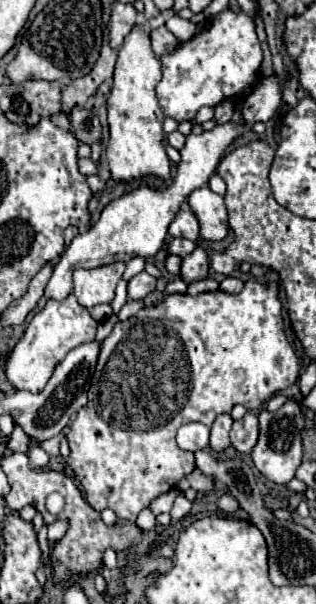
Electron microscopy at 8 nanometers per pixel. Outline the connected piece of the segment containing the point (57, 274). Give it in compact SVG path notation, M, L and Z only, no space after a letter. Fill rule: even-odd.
M272 74L270 78L264 78L254 90L252 94L246 98L244 108L242 108L242 122L234 124L234 122L226 122L216 126L210 132L202 132L200 136L190 134L186 138L186 146L180 150L180 162L176 166L176 176L172 180L172 184L168 188L150 188L150 186L140 186L116 200L112 200L100 214L98 222L92 224L84 234L78 234L68 250L60 256L54 274L46 286L46 298L54 298L54 300L64 300L73 290L72 272L76 268L98 268L104 266L106 262L128 262L134 256L142 256L142 258L152 258L162 246L164 246L164 238L166 238L166 230L168 224L174 220L174 216L180 210L180 204L190 196L192 190L202 188L208 184L210 176L216 172L216 166L220 162L220 158L224 156L226 148L240 136L244 136L256 122L260 120L270 120L274 116L274 112L278 110L280 102L282 102L282 94L280 94L280 80Z

